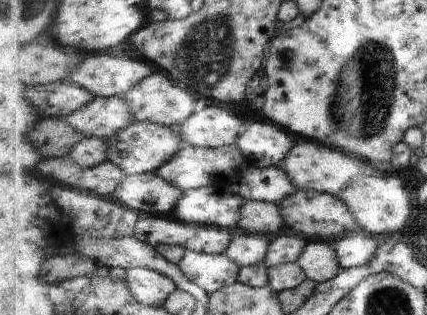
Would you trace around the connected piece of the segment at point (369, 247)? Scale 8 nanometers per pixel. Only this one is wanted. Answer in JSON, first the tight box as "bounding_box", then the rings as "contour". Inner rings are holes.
{"bounding_box":[335,233,379,269],"contour":[[[369,233],[361,235],[345,236],[336,241],[335,248],[340,255],[340,262],[343,269],[361,267],[376,254],[379,247],[379,239],[375,239]]]}

